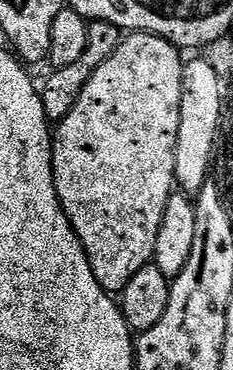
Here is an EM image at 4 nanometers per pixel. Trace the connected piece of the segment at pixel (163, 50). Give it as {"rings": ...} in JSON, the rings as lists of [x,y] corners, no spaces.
{"rings":[[[134,32],[123,37],[116,52],[112,52],[112,56],[108,56],[108,60],[104,60],[104,64],[100,64],[100,68],[96,68],[96,72],[88,80],[88,84],[84,84],[84,92],[80,92],[72,112],[68,112],[68,116],[64,116],[61,122],[57,123],[52,134],[54,143],[52,168],[54,169],[54,183],[58,199],[92,264],[92,272],[96,276],[100,288],[104,288],[111,296],[121,295],[122,290],[128,288],[128,280],[132,280],[132,276],[136,276],[136,272],[140,272],[140,268],[151,265],[156,248],[156,236],[160,232],[160,224],[164,220],[164,208],[168,204],[170,195],[176,190],[174,153],[180,132],[180,100],[182,99],[182,67],[184,65],[184,58],[181,56],[183,57],[179,47],[173,46],[171,42],[155,34]]]}

